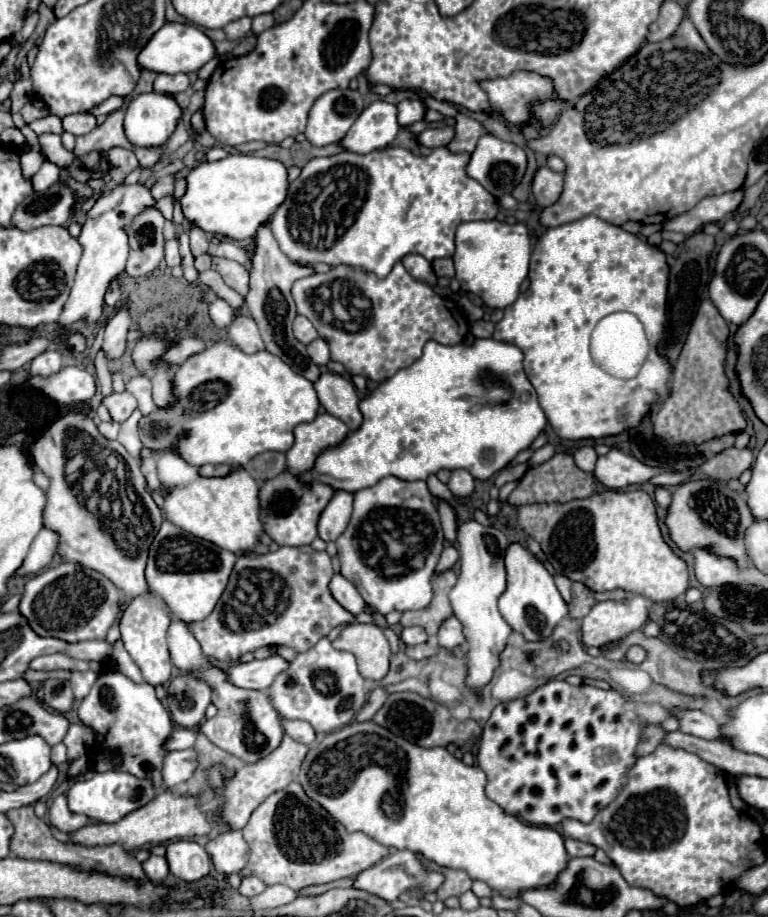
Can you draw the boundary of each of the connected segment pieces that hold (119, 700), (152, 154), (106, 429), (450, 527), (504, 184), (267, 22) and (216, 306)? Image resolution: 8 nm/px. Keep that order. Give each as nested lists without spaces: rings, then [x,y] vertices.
[[[120,671],[104,673],[96,679],[92,691],[80,701],[78,707],[80,721],[94,731],[94,743],[100,755],[92,755],[94,769],[104,771],[126,771],[134,777],[148,777],[156,789],[162,789],[162,767],[168,755],[166,743],[172,735],[174,721],[164,709],[152,685],[136,685]]]
[[[160,145],[160,149],[156,149],[156,147],[152,147],[152,149],[140,149],[140,147],[134,149],[134,153],[136,153],[142,167],[152,167],[156,161],[160,161],[164,151],[166,151],[166,145]]]
[[[110,421],[110,423],[100,423],[98,431],[106,437],[106,439],[116,439],[120,433],[120,423],[118,421]]]
[[[438,501],[438,513],[442,519],[442,529],[444,529],[446,541],[456,543],[456,515],[454,515],[452,507],[446,501]]]
[[[494,135],[480,137],[466,165],[468,177],[482,183],[496,199],[512,193],[510,189],[522,181],[526,171],[526,153]]]
[[[262,13],[262,15],[252,19],[252,29],[254,29],[256,35],[260,35],[266,29],[270,29],[272,25],[274,25],[274,15],[272,13]]]
[[[214,299],[210,303],[210,317],[212,317],[212,321],[220,321],[220,323],[216,323],[216,327],[222,329],[222,327],[232,323],[234,311],[232,311],[232,307],[224,299]]]

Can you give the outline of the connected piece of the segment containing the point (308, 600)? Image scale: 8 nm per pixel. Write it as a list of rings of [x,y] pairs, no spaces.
[[[310,545],[280,547],[274,553],[258,557],[242,555],[214,611],[188,627],[200,643],[202,653],[216,661],[234,663],[240,655],[268,645],[286,645],[304,653],[326,637],[330,629],[354,619],[354,615],[338,605],[328,591],[332,575],[328,553],[316,551]]]

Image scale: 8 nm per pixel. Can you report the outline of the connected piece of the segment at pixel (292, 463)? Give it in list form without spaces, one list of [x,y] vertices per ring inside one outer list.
[[[330,413],[316,415],[310,423],[300,423],[294,429],[294,445],[286,451],[288,469],[302,473],[314,465],[314,459],[328,447],[338,445],[348,433],[344,421]]]

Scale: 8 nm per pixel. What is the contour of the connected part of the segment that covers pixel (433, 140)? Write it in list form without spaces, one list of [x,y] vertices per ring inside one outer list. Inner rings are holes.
[[[426,129],[418,135],[414,135],[414,139],[418,139],[420,145],[424,147],[444,147],[450,139],[454,137],[454,129]]]

